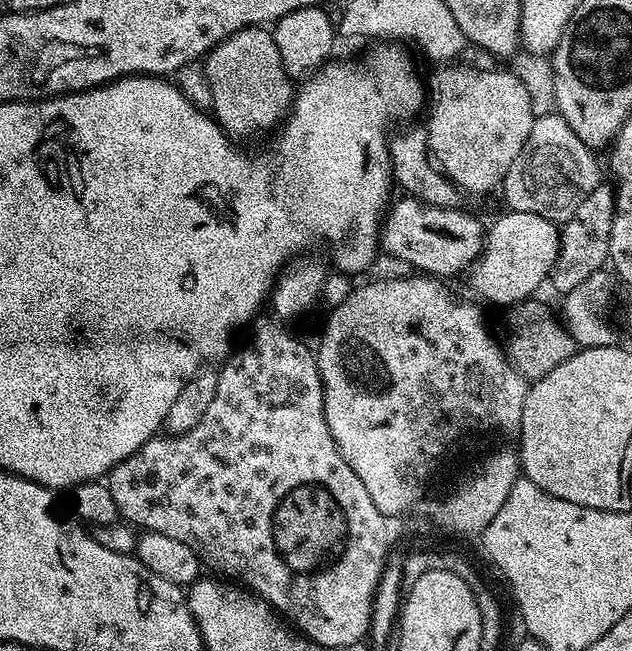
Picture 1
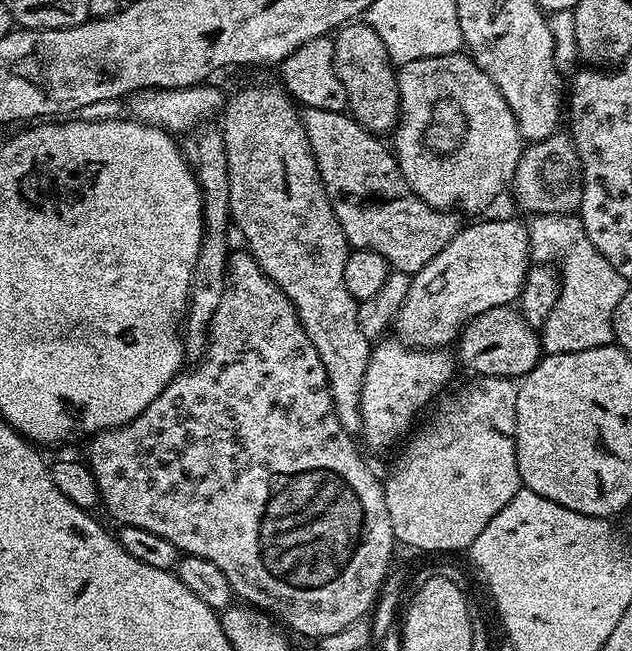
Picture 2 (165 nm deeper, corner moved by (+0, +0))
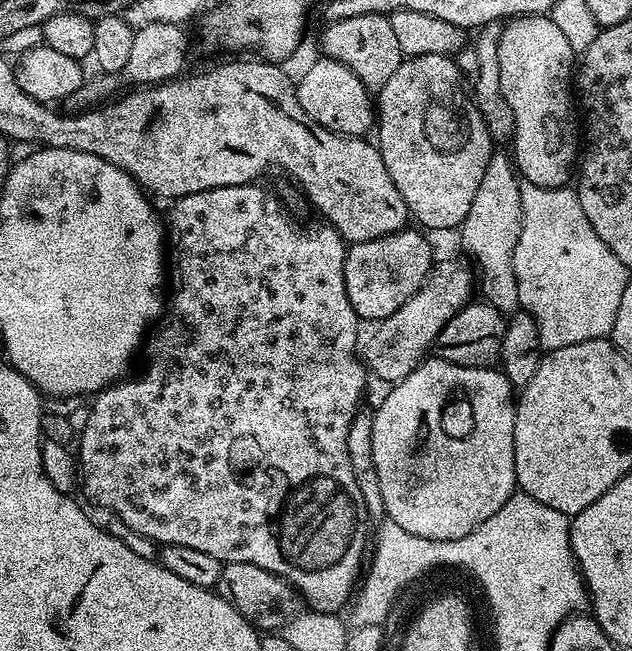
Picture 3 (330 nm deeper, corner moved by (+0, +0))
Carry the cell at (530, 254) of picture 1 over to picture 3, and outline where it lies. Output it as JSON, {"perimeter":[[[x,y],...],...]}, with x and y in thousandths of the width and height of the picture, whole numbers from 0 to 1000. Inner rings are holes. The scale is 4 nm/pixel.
{"perimeter":[[[733,398],[728,399],[703,399],[698,406],[695,401],[677,419],[677,429],[668,441],[647,461],[636,464],[636,470],[630,470],[623,482],[593,493],[589,524],[578,541],[574,536],[573,547],[579,555],[581,570],[587,576],[590,571],[598,582],[609,584],[609,591],[619,593],[639,584],[663,559],[669,559],[685,539],[699,501],[725,475],[748,459],[750,418]]]}

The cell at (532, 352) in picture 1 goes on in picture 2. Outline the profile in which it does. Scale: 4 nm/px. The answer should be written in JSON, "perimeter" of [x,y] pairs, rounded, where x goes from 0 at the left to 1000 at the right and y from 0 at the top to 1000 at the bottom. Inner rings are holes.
{"perimeter":[[[815,472],[777,473],[769,482],[756,482],[744,496],[734,499],[726,518],[726,551],[748,565],[755,579],[802,578],[826,581],[858,551],[854,512],[828,490]]]}

